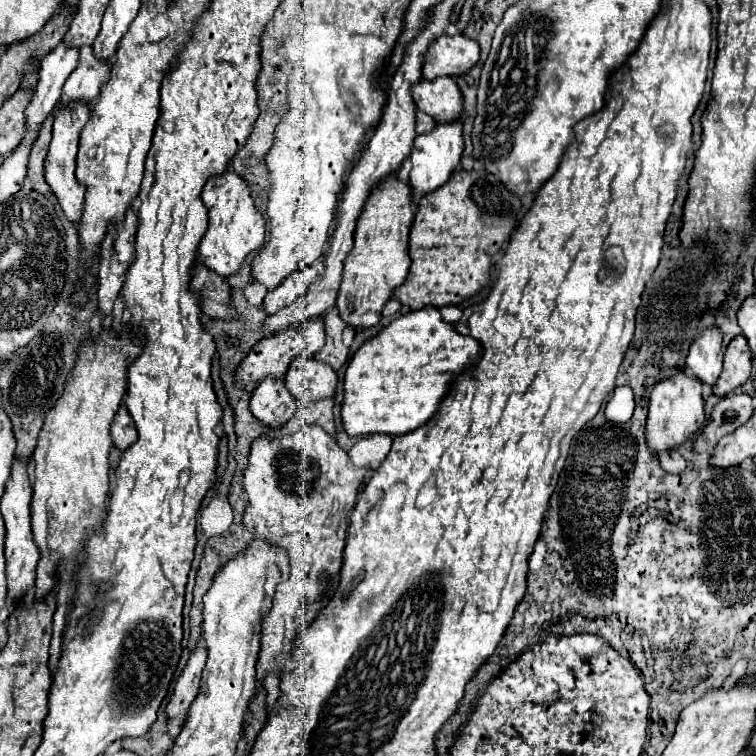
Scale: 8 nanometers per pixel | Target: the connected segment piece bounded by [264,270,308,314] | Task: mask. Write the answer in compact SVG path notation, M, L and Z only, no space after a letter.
M296 270L292 272L280 286L276 286L274 290L270 290L264 298L264 312L266 314L274 314L284 306L290 306L298 296L306 294L308 290L308 278L304 274L304 270Z

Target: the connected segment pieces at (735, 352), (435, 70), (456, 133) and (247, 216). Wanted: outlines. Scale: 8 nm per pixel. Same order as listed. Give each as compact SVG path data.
M736 336L726 348L724 370L716 380L716 386L712 386L712 392L716 396L736 392L750 378L750 374L752 374L752 352L746 344L746 338Z
M442 34L436 42L428 48L422 66L422 78L434 80L438 76L458 76L468 72L480 56L480 46L476 40L456 34L448 36Z
M462 120L460 122L452 122L448 126L444 124L436 124L436 130L432 130L432 134L422 134L416 138L414 148L412 148L412 172L410 172L410 186L416 198L420 198L426 192L436 190L438 186L442 186L452 172L456 170L456 166L460 164L460 156L464 150L464 140L462 140Z
M226 170L220 176L210 176L202 190L202 200L204 200L204 206L208 206L210 226L198 246L200 260L216 274L230 276L242 266L244 258L250 252L262 248L264 232L266 232L264 216L260 214L260 210L256 208L250 196L248 182L244 182L244 178L240 178L234 170Z

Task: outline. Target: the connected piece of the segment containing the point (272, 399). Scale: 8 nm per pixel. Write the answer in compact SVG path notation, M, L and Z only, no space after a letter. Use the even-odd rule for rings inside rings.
M266 378L250 398L250 412L268 428L284 426L296 412L296 398L286 390L282 380Z

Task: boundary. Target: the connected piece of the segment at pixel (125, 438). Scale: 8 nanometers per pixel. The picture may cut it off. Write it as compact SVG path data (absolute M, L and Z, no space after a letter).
M124 406L118 408L116 412L116 418L110 426L110 434L112 434L112 440L114 444L120 448L120 450L126 450L130 444L136 442L138 438L138 432L136 432L136 426L128 414L128 410Z

